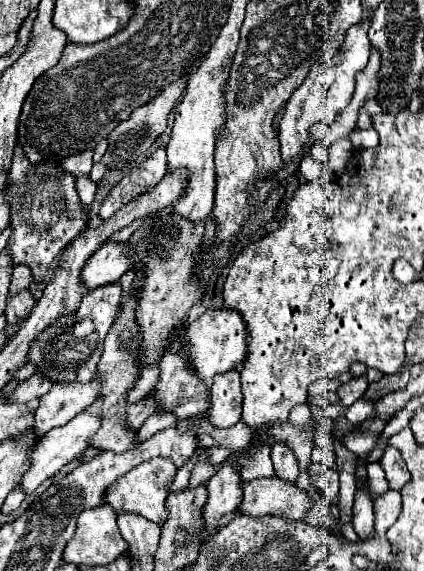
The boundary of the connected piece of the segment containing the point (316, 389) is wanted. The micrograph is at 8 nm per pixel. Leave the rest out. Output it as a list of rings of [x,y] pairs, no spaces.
[[[316,380],[316,382],[312,382],[310,384],[310,388],[308,388],[308,394],[312,396],[312,398],[316,398],[316,396],[320,396],[320,394],[326,394],[328,390],[332,390],[332,392],[338,392],[338,388],[340,388],[342,384],[338,382],[338,380]]]

